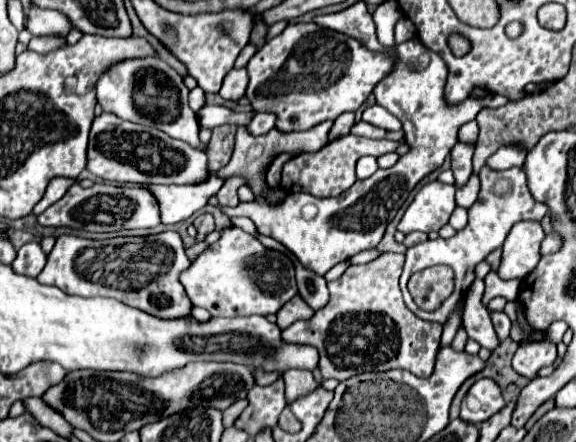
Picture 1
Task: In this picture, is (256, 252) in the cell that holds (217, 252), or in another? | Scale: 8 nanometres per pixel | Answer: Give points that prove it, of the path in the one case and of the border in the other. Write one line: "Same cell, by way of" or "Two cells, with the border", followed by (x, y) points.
Same cell, by way of (236, 256)

